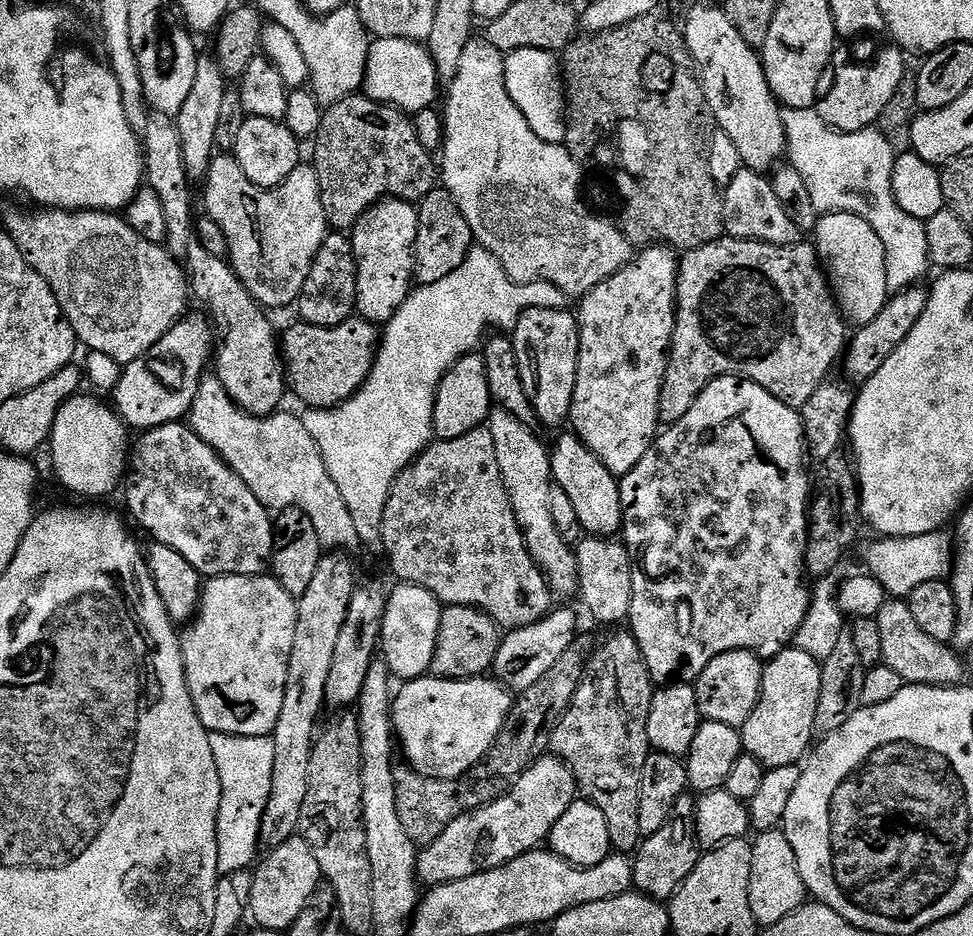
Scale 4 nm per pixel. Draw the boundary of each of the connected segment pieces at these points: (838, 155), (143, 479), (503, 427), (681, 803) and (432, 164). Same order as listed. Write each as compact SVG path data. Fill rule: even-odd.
M784 108L782 122L788 143L787 163L802 174L817 212L854 214L871 226L884 247L889 293L905 292L919 285L923 281L920 279L930 272L926 223L914 218L896 198L892 179L898 152L892 149L888 141L891 139L875 127L864 128L861 132L836 132L822 122L816 108Z
M187 423L163 424L157 428L141 431L137 436L140 437L137 440L135 437L134 443L131 445L128 467L126 469L126 479L122 484L124 500L128 503L129 513L127 512L127 515L129 517L132 515L152 535L151 539L155 543L170 546L170 550L178 550L178 554L182 554L182 558L186 558L186 562L190 562L190 566L194 566L194 570L198 570L201 577L265 575L272 563L272 551L274 550L272 526L274 520L270 515L269 509L265 508L262 502L258 502L258 498L254 498L254 494L246 486L246 482L242 482L242 478L238 478L238 474L234 474L232 469L221 460L220 455L209 444L202 442L202 438L198 438L198 434L192 431Z
M493 409L486 425L491 431L494 450L503 482L514 506L518 526L524 535L528 552L548 578L548 587L557 597L576 596L579 584L578 562L573 545L558 534L550 513L550 490L553 486L551 453L540 442L533 429L519 422L514 415Z
M692 794L678 798L670 818L666 818L666 826L641 839L632 863L632 883L641 896L661 902L671 901L682 882L694 874L694 866L698 866L702 855L696 833L696 802L697 797Z
M365 94L347 96L342 102L327 105L321 118L321 126L314 137L318 174L318 186L322 194L322 210L326 210L329 229L351 230L381 200L406 200L419 202L438 184L438 164L433 153L418 142L418 134L409 113L380 104Z

